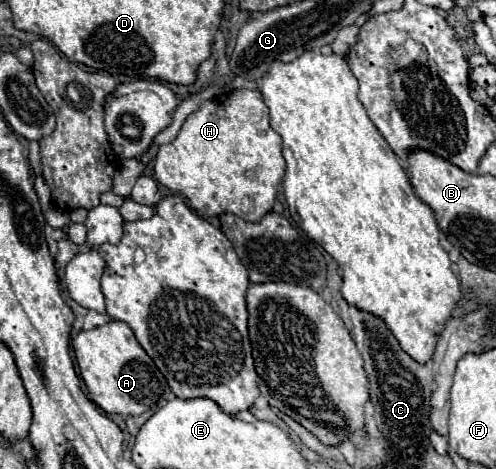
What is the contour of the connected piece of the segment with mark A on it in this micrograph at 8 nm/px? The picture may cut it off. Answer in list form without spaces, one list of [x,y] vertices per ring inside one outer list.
[[[109,321],[101,327],[81,331],[73,341],[73,351],[81,377],[87,385],[89,399],[97,403],[105,413],[141,415],[157,409],[167,399],[169,385],[163,373],[155,367],[151,357],[137,343],[131,327],[123,321]]]

